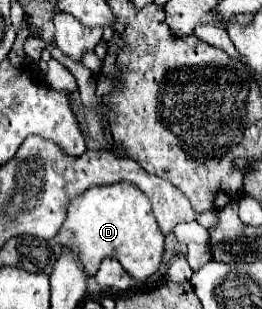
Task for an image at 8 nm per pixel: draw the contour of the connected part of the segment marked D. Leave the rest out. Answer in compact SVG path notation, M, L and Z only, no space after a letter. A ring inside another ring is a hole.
M130 182L94 186L78 194L68 204L66 220L54 236L54 242L72 250L88 276L98 272L104 258L116 258L136 282L152 276L160 268L164 254L164 234L156 224L152 206L144 192Z

